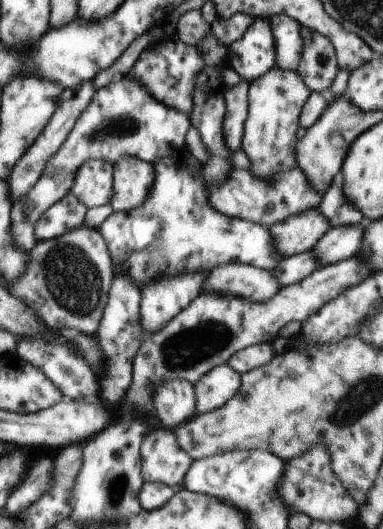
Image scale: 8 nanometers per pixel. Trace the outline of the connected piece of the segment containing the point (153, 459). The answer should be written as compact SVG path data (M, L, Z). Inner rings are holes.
M161 426L155 427L155 429L148 433L148 435L144 438L142 445L142 456L142 472L144 482L162 482L169 485L173 489L176 489L178 485L180 485L180 489L182 489L182 483L186 479L187 471L191 468L191 465L195 461L195 459L191 457L191 454L189 454L187 450L179 444L176 433L174 433L173 430L169 430L168 428Z

